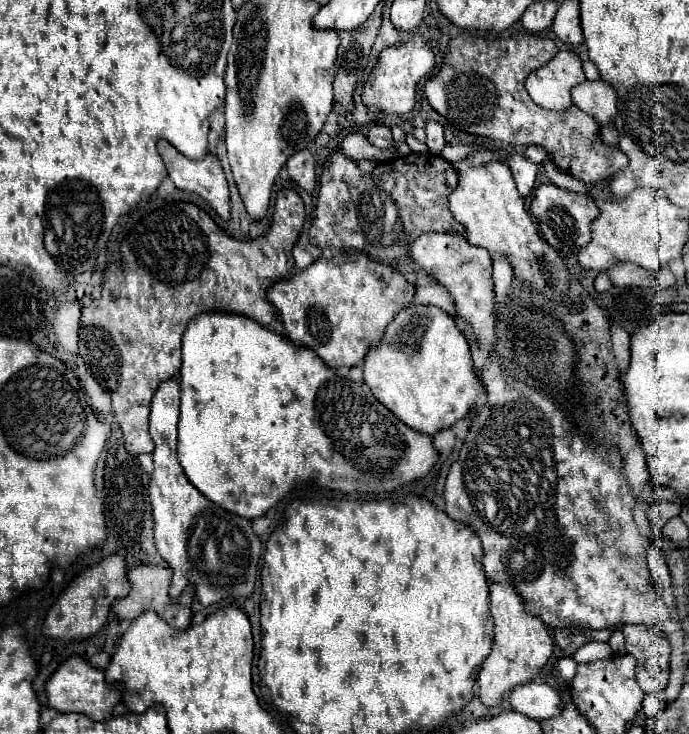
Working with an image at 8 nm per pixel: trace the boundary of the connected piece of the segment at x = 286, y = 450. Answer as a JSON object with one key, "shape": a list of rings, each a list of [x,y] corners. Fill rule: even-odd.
{"shape":[[[205,312],[193,318],[183,334],[183,366],[181,366],[181,416],[179,416],[179,442],[177,442],[177,454],[179,464],[185,470],[185,476],[189,482],[211,502],[217,506],[255,520],[263,516],[271,506],[275,506],[281,498],[285,498],[291,490],[305,484],[315,484],[319,488],[339,490],[339,492],[359,492],[359,490],[371,490],[371,492],[391,492],[403,484],[411,484],[423,476],[429,474],[429,470],[437,462],[437,450],[433,448],[431,436],[419,434],[417,430],[411,430],[405,426],[393,412],[389,412],[369,390],[365,384],[353,384],[351,380],[337,378],[337,372],[331,370],[313,350],[295,346],[287,336],[279,336],[269,328],[263,328],[261,324],[253,324],[251,318],[237,316],[237,314],[225,314],[225,312]]]}

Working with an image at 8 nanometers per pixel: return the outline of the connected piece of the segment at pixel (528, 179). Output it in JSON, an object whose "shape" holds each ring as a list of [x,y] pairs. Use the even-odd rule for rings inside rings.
{"shape":[[[507,154],[505,164],[509,166],[513,180],[517,184],[517,190],[521,196],[529,196],[533,186],[535,186],[535,174],[537,174],[537,164],[533,164],[529,158],[523,158],[521,154]]]}

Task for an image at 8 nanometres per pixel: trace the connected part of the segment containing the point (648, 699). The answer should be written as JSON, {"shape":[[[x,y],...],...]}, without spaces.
{"shape":[[[655,692],[655,694],[647,694],[643,700],[643,710],[647,718],[655,718],[661,708],[665,706],[665,694],[663,692]]]}

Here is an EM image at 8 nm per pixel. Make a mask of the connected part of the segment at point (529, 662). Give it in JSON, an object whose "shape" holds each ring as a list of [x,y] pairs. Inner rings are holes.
{"shape":[[[491,584],[491,616],[495,624],[493,650],[483,662],[483,668],[477,676],[479,698],[483,706],[499,706],[515,686],[527,684],[539,676],[553,654],[553,638],[549,636],[545,624],[531,614],[525,614],[521,596],[507,584]]]}

